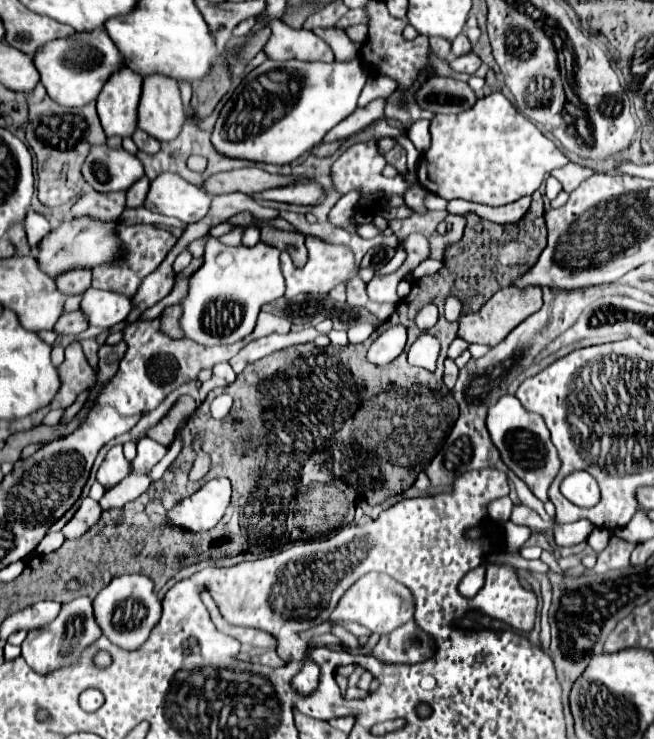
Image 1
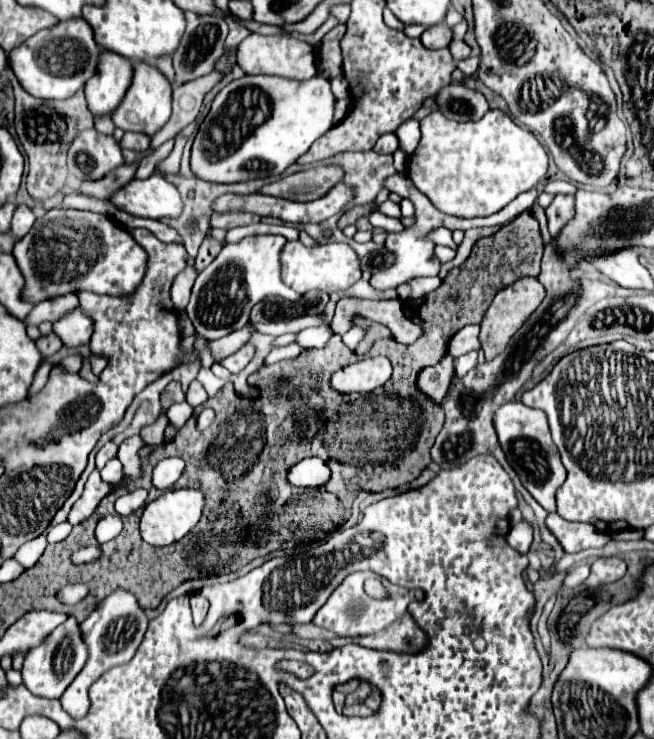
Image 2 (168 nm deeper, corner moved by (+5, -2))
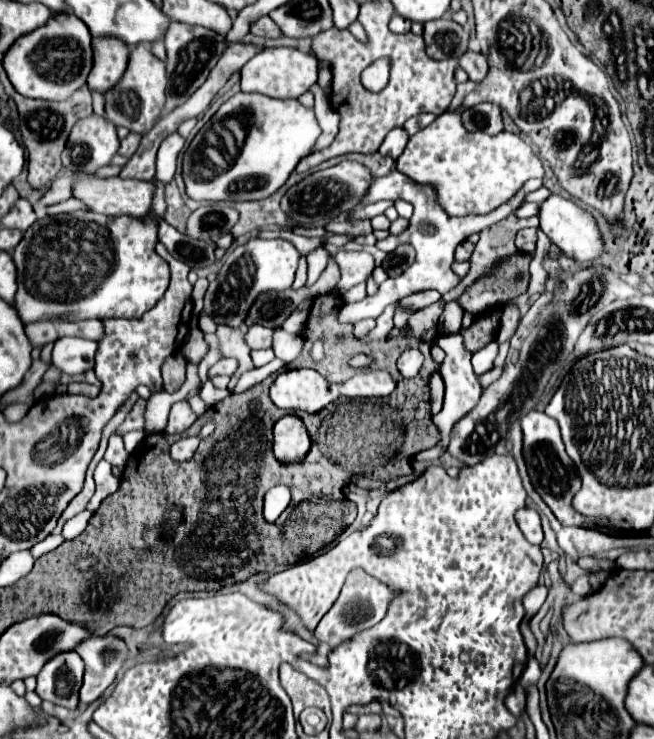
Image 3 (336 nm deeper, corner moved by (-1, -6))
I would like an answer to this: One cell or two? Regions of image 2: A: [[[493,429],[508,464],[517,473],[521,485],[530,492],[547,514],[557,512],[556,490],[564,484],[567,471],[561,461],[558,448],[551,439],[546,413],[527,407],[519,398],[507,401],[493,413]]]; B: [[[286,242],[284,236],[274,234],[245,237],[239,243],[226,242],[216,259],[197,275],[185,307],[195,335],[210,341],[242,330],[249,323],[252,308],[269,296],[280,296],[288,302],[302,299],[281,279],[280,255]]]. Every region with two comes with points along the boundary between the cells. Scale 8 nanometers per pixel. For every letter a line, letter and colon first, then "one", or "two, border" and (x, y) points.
A: one
B: one

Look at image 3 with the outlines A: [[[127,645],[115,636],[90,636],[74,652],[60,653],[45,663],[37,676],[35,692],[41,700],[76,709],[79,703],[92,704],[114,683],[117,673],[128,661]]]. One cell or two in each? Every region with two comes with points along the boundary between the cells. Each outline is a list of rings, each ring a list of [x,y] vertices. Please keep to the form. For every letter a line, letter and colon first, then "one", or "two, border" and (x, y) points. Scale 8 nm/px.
A: two, border (75, 649), (84, 666), (82, 683), (78, 691), (79, 702)

